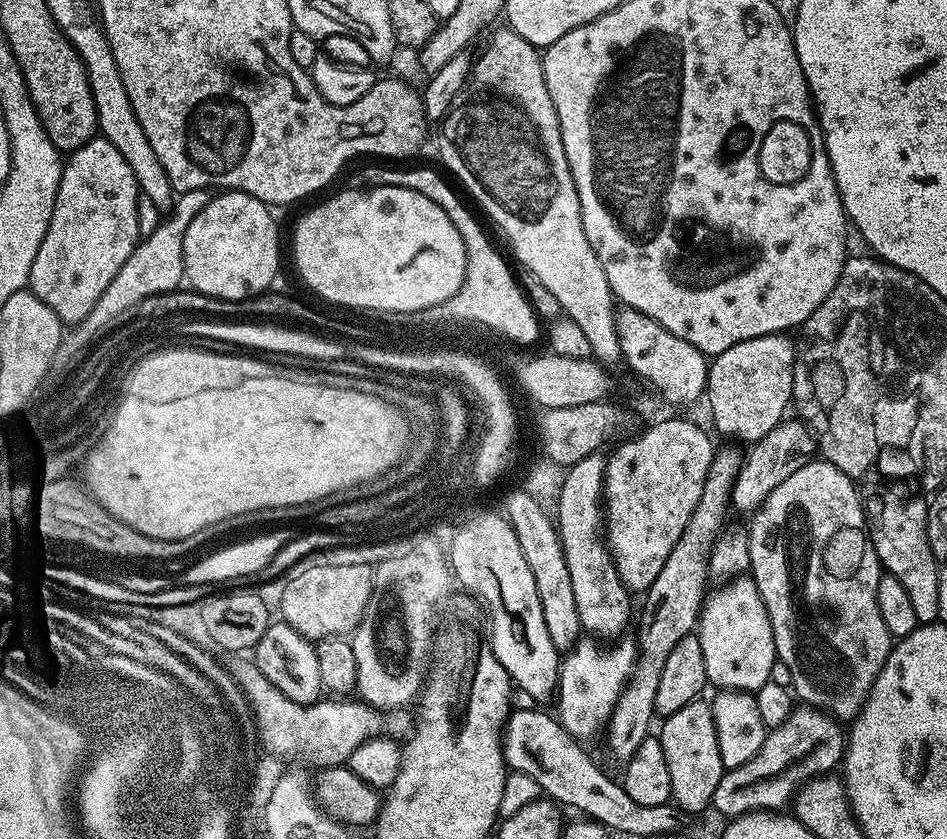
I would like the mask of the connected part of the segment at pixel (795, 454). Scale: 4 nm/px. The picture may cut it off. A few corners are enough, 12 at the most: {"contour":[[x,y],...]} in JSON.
{"contour":[[791,418],[755,441],[731,496],[758,508],[817,455],[815,434]]}

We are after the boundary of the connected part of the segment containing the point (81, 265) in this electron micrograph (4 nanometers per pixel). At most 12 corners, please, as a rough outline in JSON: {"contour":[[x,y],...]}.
{"contour":[[93,138],[60,173],[28,288],[84,321],[141,239],[126,158]]}

